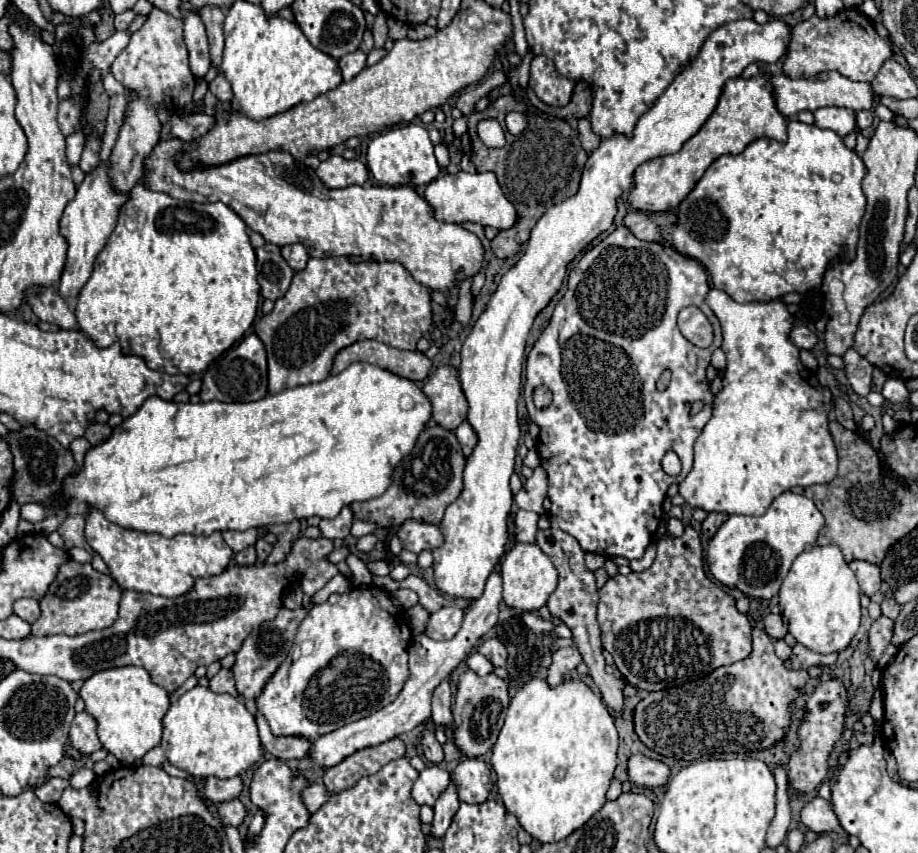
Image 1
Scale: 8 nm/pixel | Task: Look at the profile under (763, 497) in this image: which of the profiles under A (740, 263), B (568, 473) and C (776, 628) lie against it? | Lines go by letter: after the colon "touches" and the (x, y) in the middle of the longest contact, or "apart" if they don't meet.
A: touches (739, 301)
B: touches (696, 439)
C: apart

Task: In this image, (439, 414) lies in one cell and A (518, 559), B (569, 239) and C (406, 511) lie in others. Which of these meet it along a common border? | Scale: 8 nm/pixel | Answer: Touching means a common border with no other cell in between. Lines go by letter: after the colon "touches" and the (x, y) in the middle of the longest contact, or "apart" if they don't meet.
A: apart
B: touches (462, 393)
C: touches (442, 427)

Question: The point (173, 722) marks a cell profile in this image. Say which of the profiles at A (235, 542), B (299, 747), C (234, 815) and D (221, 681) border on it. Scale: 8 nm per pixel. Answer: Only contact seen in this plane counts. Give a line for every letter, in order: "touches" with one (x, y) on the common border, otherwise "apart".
A: apart
B: touches (258, 734)
C: apart
D: touches (219, 693)

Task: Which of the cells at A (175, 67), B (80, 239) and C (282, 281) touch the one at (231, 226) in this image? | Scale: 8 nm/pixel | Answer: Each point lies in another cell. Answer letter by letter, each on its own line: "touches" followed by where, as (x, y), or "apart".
A: touches (136, 184)
B: touches (103, 247)
C: touches (257, 272)

